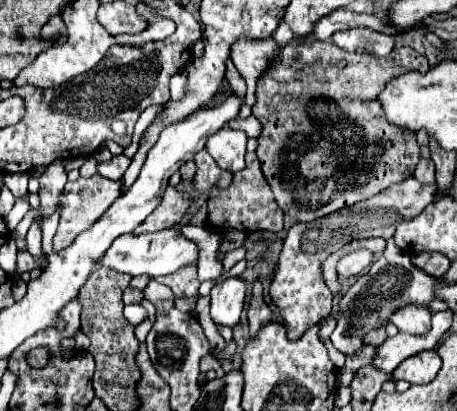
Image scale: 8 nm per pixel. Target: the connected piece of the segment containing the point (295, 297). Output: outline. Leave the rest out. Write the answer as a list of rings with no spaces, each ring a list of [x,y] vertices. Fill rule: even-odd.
[[[407,178],[379,196],[365,200],[365,204],[355,204],[351,208],[343,208],[315,222],[299,222],[289,228],[289,234],[283,242],[283,250],[279,256],[279,264],[275,268],[269,298],[277,306],[281,322],[287,330],[289,340],[299,340],[311,326],[317,324],[321,316],[331,312],[333,294],[323,280],[323,260],[331,252],[337,252],[351,240],[357,238],[385,238],[389,240],[395,234],[395,226],[403,220],[413,220],[423,212],[427,204],[431,204],[437,188],[419,184],[415,178]]]

